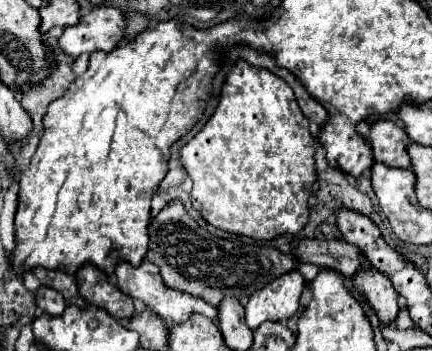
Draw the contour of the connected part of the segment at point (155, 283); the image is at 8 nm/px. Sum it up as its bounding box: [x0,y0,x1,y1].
[115,262,217,324]

